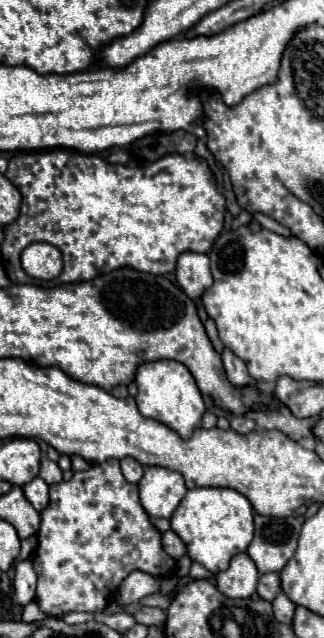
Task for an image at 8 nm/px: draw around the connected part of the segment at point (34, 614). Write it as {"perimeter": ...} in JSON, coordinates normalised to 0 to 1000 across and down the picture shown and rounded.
{"perimeter":[[[96,942],[96,948],[83,948],[77,955],[71,955],[71,973],[127,973],[133,967],[145,967],[145,964],[133,964],[127,958],[120,958],[120,951],[114,951],[114,945],[108,942]]]}

